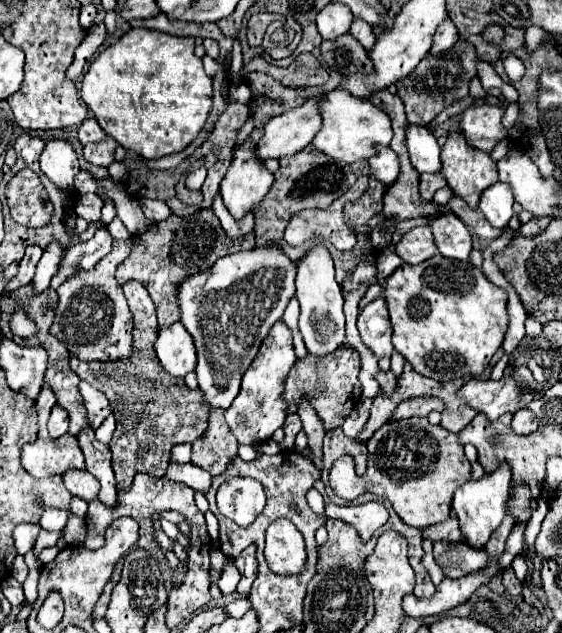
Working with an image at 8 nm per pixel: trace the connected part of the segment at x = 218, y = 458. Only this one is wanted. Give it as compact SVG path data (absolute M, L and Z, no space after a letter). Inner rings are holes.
M214 411L214 415L210 415L210 425L206 435L202 437L202 443L194 441L190 461L210 475L222 475L228 463L236 457L236 449L238 441L234 439L234 435L230 435L222 413Z

